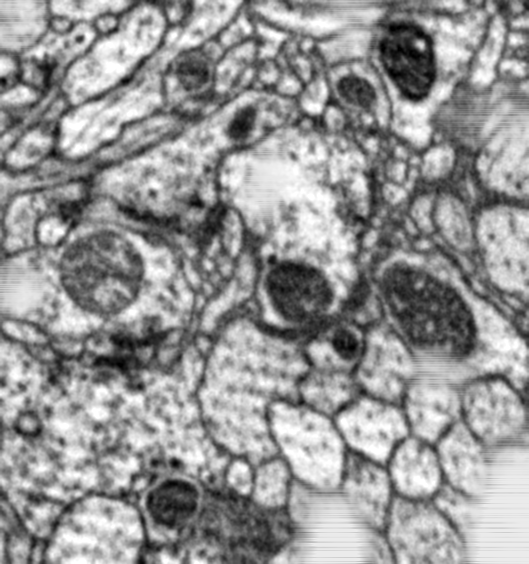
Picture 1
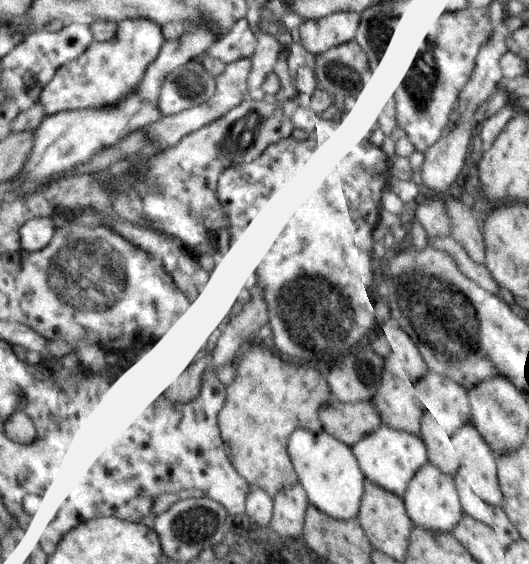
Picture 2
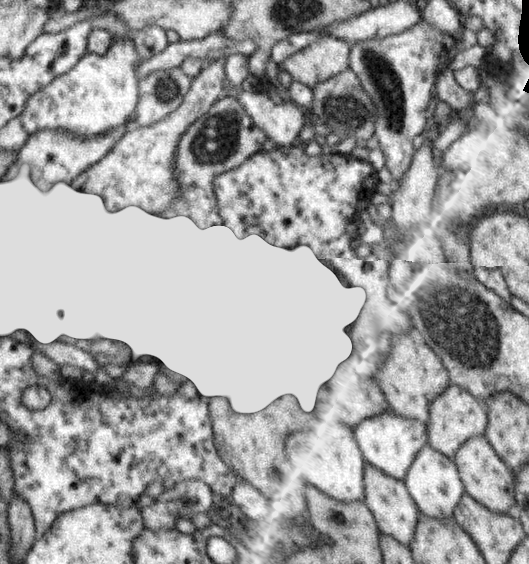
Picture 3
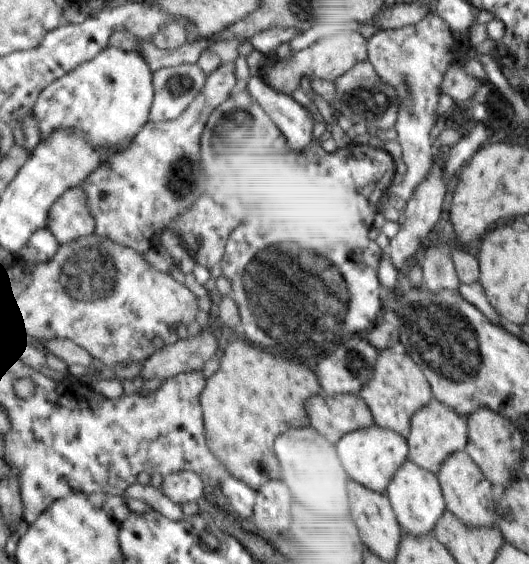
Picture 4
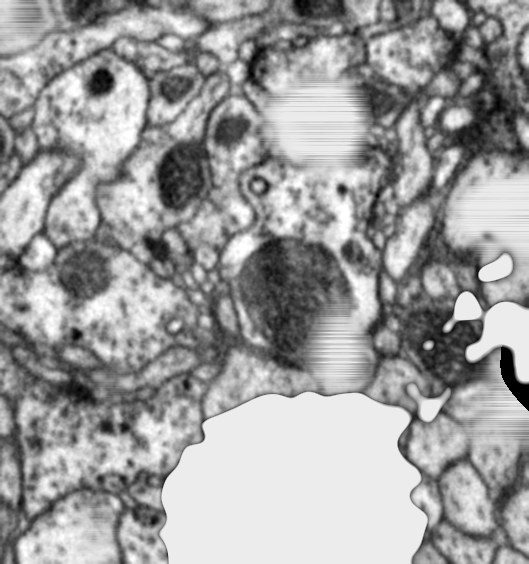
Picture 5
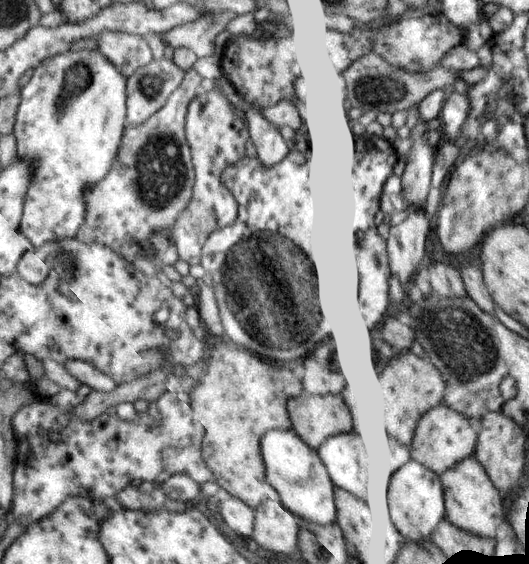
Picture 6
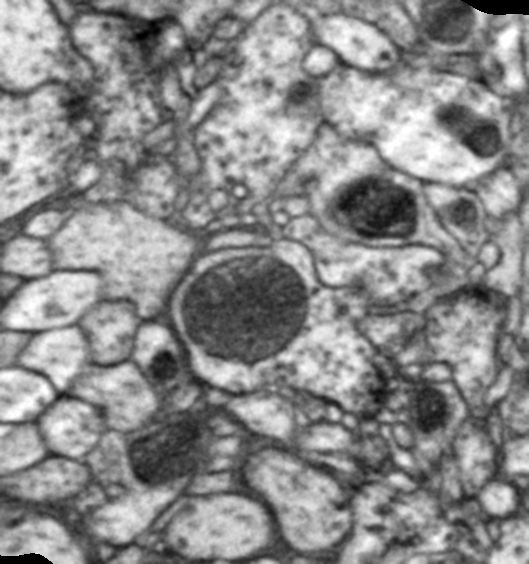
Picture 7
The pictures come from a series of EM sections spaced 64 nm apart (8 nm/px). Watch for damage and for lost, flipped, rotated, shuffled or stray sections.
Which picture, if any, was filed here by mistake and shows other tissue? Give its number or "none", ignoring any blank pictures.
none

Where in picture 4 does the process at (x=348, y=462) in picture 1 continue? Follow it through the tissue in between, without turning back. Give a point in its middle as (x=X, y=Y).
(x=380, y=532)

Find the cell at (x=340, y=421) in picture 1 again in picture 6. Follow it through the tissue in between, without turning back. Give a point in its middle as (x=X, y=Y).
(x=350, y=460)

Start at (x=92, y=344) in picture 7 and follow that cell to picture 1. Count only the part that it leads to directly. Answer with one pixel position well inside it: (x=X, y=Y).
(x=327, y=393)

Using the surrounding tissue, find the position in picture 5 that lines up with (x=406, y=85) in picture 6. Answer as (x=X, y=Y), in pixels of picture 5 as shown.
(x=396, y=94)

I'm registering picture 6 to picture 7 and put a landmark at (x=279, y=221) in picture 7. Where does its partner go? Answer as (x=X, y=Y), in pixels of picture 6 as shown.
(x=186, y=270)

